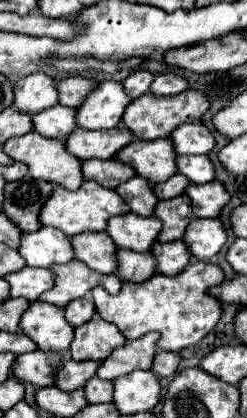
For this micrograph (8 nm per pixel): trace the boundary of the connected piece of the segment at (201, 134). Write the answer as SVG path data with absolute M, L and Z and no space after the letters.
M201 122L179 126L171 134L171 140L175 144L175 150L185 154L209 154L215 146L213 132Z

